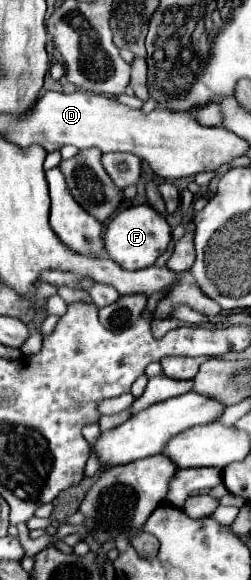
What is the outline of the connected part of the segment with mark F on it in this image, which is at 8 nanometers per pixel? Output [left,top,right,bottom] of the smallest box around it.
[105,205,171,271]

